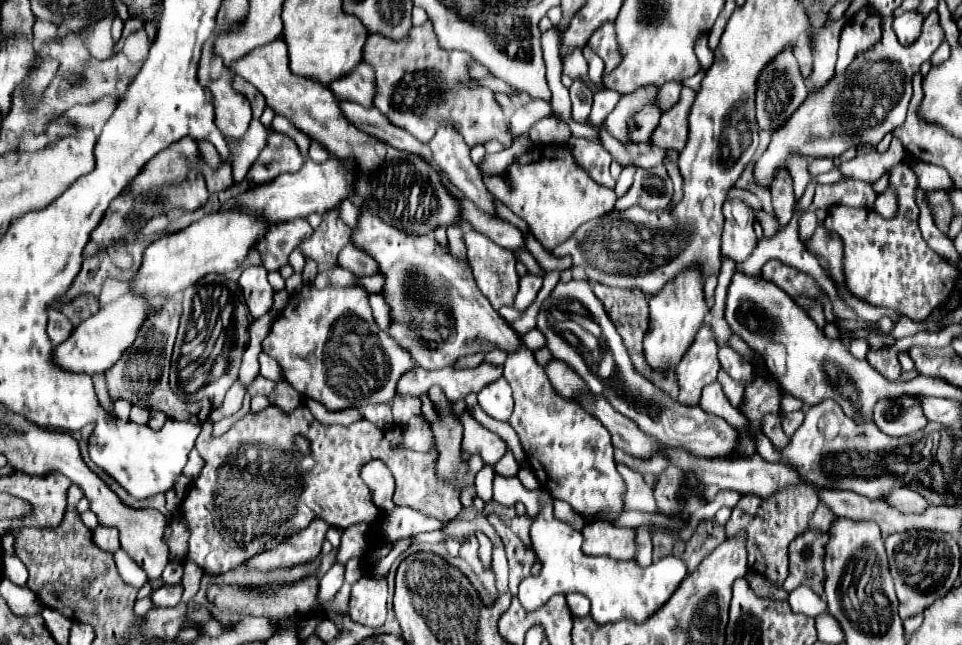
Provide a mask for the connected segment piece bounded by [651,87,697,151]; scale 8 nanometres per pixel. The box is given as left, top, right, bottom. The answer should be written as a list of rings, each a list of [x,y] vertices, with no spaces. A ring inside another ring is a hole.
[[[683,87],[681,91],[681,99],[661,115],[661,121],[657,125],[657,129],[651,135],[651,143],[655,143],[657,147],[665,149],[665,151],[681,151],[687,143],[687,133],[689,133],[689,111],[691,105],[695,101],[695,91],[689,87]]]

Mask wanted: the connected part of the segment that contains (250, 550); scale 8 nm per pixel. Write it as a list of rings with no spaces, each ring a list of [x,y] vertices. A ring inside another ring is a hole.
[[[269,405],[261,413],[247,413],[221,437],[213,437],[211,425],[203,423],[195,447],[199,455],[205,459],[205,467],[201,469],[199,479],[193,481],[187,499],[181,505],[181,513],[189,529],[187,559],[197,563],[207,575],[225,573],[241,565],[247,557],[261,553],[263,549],[275,547],[277,541],[289,537],[291,533],[297,533],[297,529],[307,527],[315,517],[325,519],[329,525],[335,525],[339,529],[347,529],[349,525],[359,521],[367,521],[371,527],[375,527],[373,523],[377,523],[379,519],[379,509],[373,503],[369,503],[369,487],[359,477],[363,463],[371,459],[381,459],[391,469],[397,481],[395,505],[411,505],[423,515],[445,523],[455,519],[457,513],[461,511],[457,489],[435,477],[435,459],[437,459],[435,449],[427,455],[405,449],[399,427],[379,429],[367,419],[361,419],[349,427],[323,425],[311,415],[307,405],[299,405],[291,413],[285,413],[279,407]],[[295,435],[305,435],[311,441],[311,451],[313,451],[311,455],[305,457],[293,451],[291,439]]]

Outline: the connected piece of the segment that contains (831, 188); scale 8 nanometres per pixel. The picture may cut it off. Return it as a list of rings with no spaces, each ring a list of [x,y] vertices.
[[[849,177],[837,181],[833,185],[817,185],[813,205],[817,209],[825,209],[825,211],[835,205],[841,205],[841,203],[871,209],[879,197],[873,187],[875,187],[875,183],[861,181],[861,179],[849,179]]]

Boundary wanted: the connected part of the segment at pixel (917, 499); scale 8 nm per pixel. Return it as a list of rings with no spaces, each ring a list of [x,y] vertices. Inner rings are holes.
[[[905,487],[889,493],[887,501],[893,507],[897,507],[901,513],[923,513],[929,507],[929,503],[917,491],[911,491],[911,489],[905,489]]]

